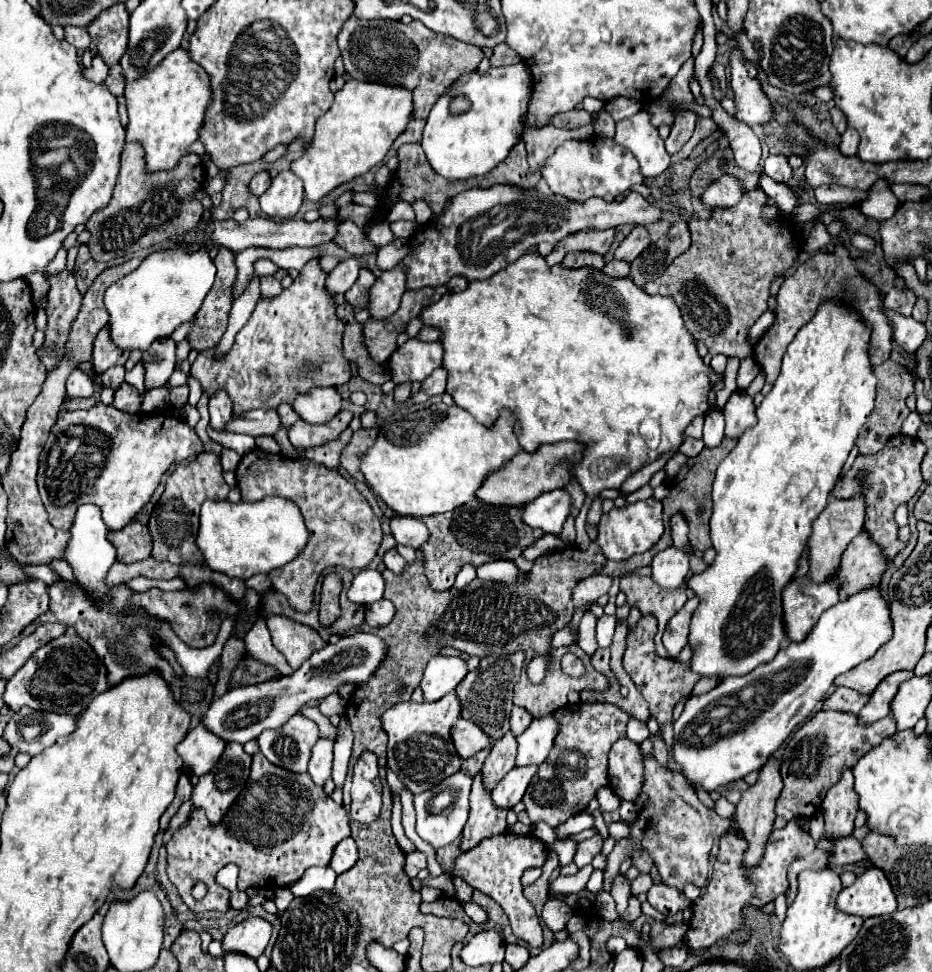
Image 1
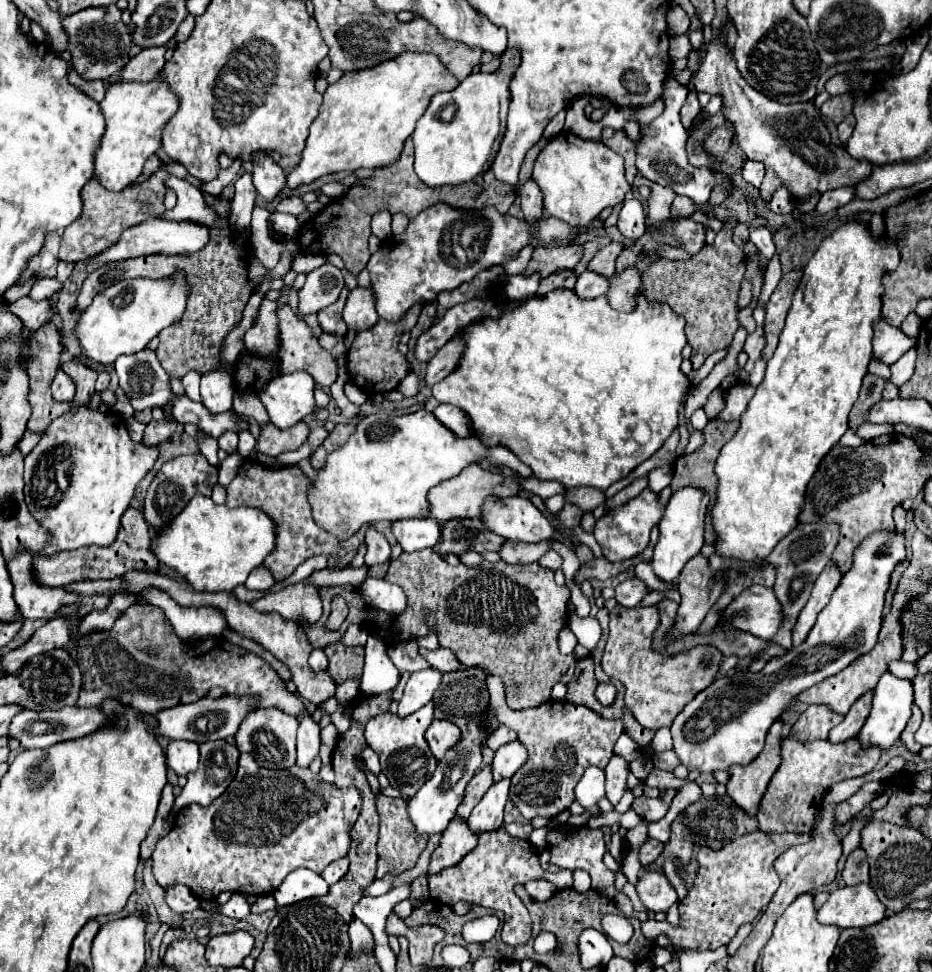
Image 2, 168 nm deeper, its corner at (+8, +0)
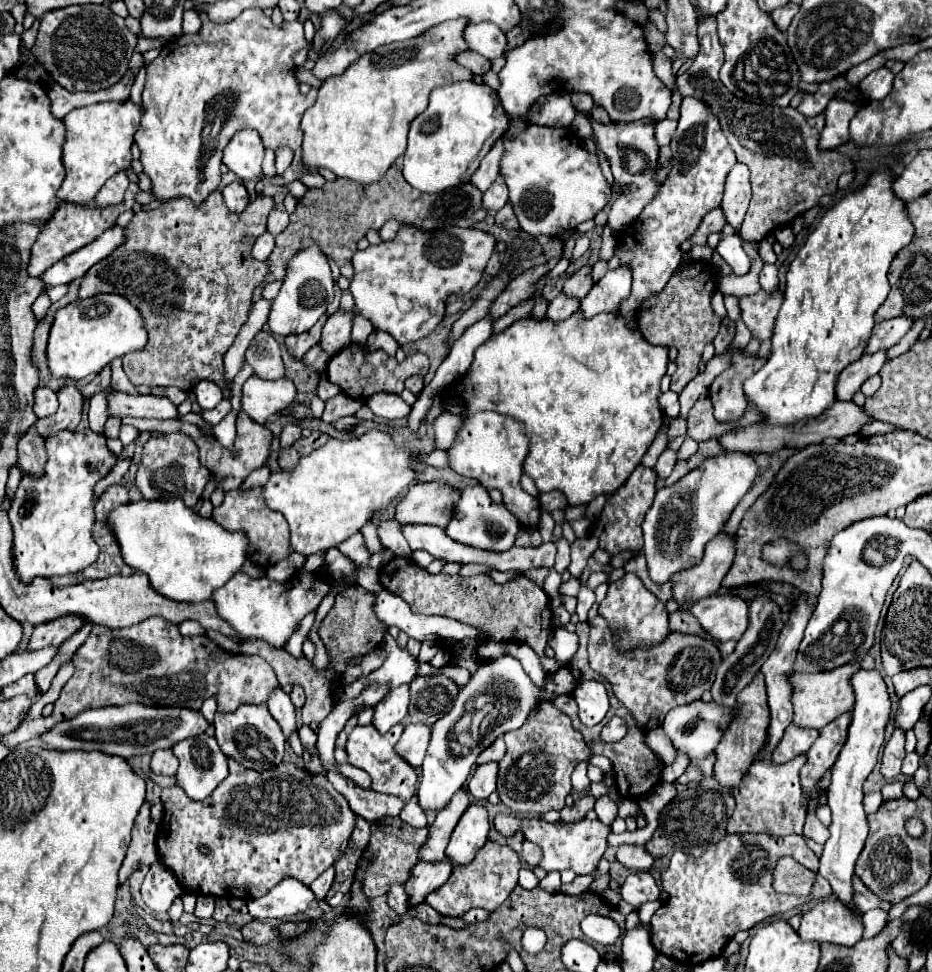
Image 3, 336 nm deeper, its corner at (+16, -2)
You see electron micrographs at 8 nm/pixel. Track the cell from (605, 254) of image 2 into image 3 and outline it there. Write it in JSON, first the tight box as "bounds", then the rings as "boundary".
{"bounds":[562,265,592,301],"boundary":[[[584,265],[582,269],[578,269],[566,283],[564,283],[564,287],[562,287],[562,293],[564,295],[568,295],[568,297],[572,297],[572,299],[578,299],[578,301],[582,301],[586,295],[588,295],[588,291],[592,289],[592,277],[590,277],[590,265]]]}

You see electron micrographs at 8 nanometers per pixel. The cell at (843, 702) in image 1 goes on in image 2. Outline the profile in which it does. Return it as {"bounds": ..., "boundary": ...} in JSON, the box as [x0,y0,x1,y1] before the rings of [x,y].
{"bounds":[792,705,844,741],"boundary":[[[808,705],[808,709],[796,721],[792,733],[800,741],[812,741],[818,737],[826,739],[830,729],[836,727],[842,719],[844,719],[844,715],[832,713],[832,709],[828,709],[828,705]]]}

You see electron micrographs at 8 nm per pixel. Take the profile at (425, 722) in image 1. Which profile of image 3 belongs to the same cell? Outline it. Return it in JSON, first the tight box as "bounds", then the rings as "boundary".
{"bounds":[346,723,416,801],"boundary":[[[402,723],[394,725],[388,733],[380,735],[372,725],[366,725],[366,727],[356,727],[350,735],[348,735],[348,741],[346,741],[346,753],[348,753],[348,763],[352,767],[358,767],[362,771],[366,771],[372,779],[370,783],[370,789],[376,791],[376,793],[388,793],[388,795],[398,795],[406,801],[410,801],[410,797],[414,795],[414,789],[416,789],[416,769],[410,767],[404,759],[400,759],[394,751],[394,745],[396,741],[400,739],[404,727]]]}

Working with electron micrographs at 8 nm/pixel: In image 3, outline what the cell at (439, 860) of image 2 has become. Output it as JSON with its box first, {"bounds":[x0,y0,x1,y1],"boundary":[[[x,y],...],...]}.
{"bounds":[404,859,452,907],"boundary":[[[448,859],[440,861],[440,863],[418,863],[412,873],[410,879],[404,883],[406,895],[408,895],[408,905],[416,907],[420,903],[424,903],[424,899],[428,897],[430,891],[436,891],[444,881],[448,881],[452,873],[452,867],[448,865]]]}

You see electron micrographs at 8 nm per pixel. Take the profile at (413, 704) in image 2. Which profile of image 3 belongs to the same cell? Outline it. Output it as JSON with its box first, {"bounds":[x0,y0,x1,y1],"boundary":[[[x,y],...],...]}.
{"bounds":[372,685,410,733],"boundary":[[[400,685],[396,689],[390,689],[390,693],[374,707],[374,719],[372,725],[386,733],[390,727],[400,723],[408,715],[408,703],[410,703],[410,687]]]}

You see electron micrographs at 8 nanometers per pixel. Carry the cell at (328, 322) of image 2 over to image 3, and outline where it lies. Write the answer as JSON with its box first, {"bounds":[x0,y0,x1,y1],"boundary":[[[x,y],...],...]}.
{"bounds":[284,315,326,359],"boundary":[[[326,315],[320,317],[320,321],[318,321],[310,331],[300,333],[300,335],[294,335],[294,337],[286,337],[286,339],[284,339],[284,345],[286,345],[288,353],[290,353],[294,359],[302,359],[302,355],[304,355],[310,347],[314,347],[314,345],[318,343],[320,331],[322,331],[324,323],[326,323]]]}

